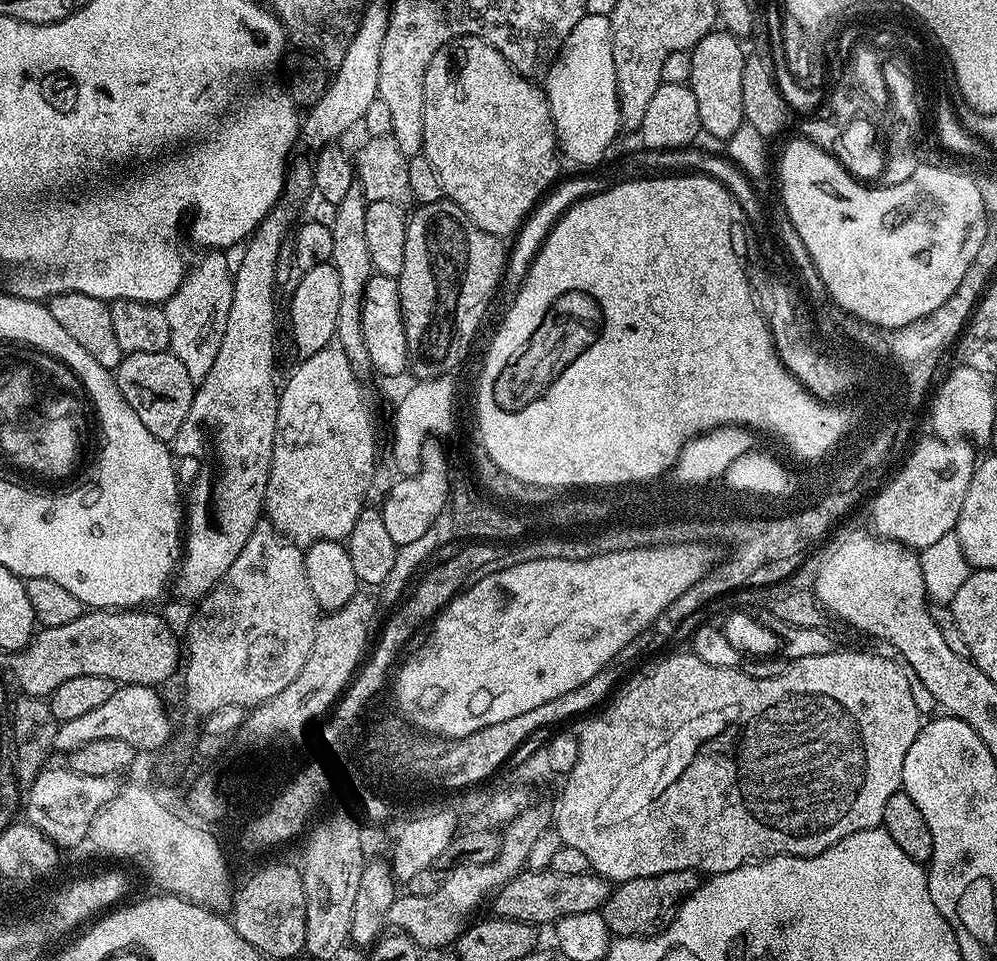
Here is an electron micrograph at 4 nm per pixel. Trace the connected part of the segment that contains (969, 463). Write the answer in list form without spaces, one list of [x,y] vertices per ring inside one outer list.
[[[931,439],[922,441],[909,454],[900,473],[877,494],[872,504],[871,527],[875,535],[913,550],[923,550],[955,529],[978,463],[977,449],[969,441]]]

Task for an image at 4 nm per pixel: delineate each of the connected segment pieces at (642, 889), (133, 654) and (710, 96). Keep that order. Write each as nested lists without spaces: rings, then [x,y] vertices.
[[[667,872],[617,883],[602,909],[609,933],[616,938],[655,936],[663,928],[668,927],[680,905],[688,899],[688,895],[694,889],[700,887],[701,883],[702,876],[699,872]]]
[[[88,610],[74,618],[74,622],[66,622],[66,626],[40,628],[26,647],[11,653],[7,660],[8,668],[20,683],[19,691],[23,695],[48,698],[54,690],[58,690],[58,686],[62,686],[62,682],[70,682],[70,678],[78,678],[82,674],[98,674],[102,678],[115,680],[117,685],[161,686],[175,672],[177,675],[182,660],[182,644],[176,641],[171,626],[162,617],[155,616],[152,610]]]
[[[713,30],[690,49],[692,54],[692,79],[690,87],[694,90],[694,98],[698,98],[698,118],[701,129],[709,132],[714,139],[727,142],[738,130],[738,126],[745,123],[742,110],[742,66],[744,65],[745,49],[740,49],[741,41],[727,30]]]

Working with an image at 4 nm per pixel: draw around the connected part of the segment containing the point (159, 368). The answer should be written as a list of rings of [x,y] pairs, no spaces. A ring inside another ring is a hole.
[[[171,351],[130,352],[114,369],[114,375],[122,398],[126,398],[134,414],[142,418],[142,426],[160,440],[175,441],[182,422],[186,422],[186,414],[190,414],[190,402],[196,393],[190,374],[186,374],[186,366],[182,366]]]

